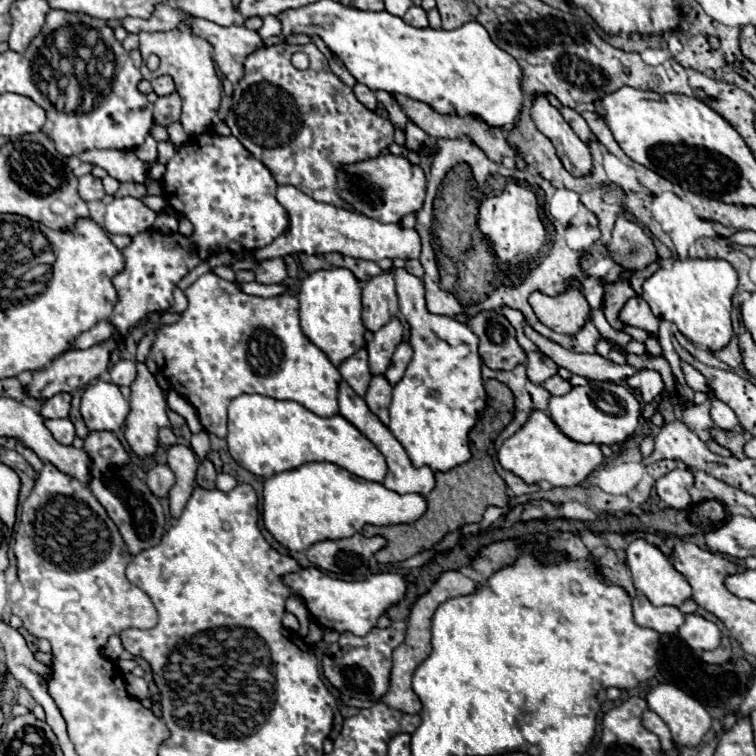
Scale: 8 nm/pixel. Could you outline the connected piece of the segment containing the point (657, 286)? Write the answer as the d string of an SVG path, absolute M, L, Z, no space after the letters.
M674 259L670 271L656 271L644 283L644 301L660 319L676 323L678 331L692 343L718 351L732 339L732 295L738 287L734 267L720 259Z

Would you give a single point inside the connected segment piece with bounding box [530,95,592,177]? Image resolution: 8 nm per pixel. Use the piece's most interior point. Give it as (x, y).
(575, 155)

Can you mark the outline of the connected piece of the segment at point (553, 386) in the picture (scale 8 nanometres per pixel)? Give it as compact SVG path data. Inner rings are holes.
M554 375L554 377L546 379L542 385L544 385L552 395L566 395L566 393L572 391L572 385L570 385L566 379L562 379L560 375Z

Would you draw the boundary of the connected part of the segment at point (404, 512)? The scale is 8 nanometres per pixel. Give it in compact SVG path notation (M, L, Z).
M304 463L296 469L276 473L264 481L264 511L262 519L266 529L274 535L278 543L288 547L290 551L306 551L312 543L324 539L344 539L362 531L364 525L396 525L396 523L414 523L426 511L426 499L418 493L400 495L396 491L386 489L382 483L366 481L362 477L352 475L350 471L334 465L334 463Z

